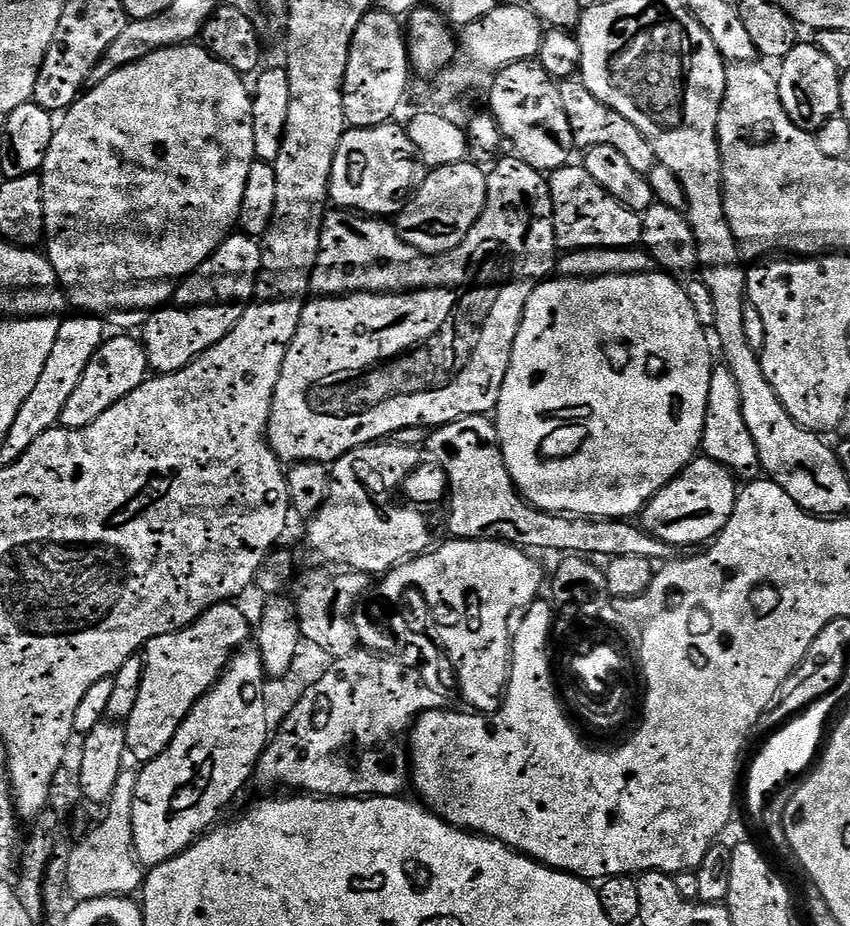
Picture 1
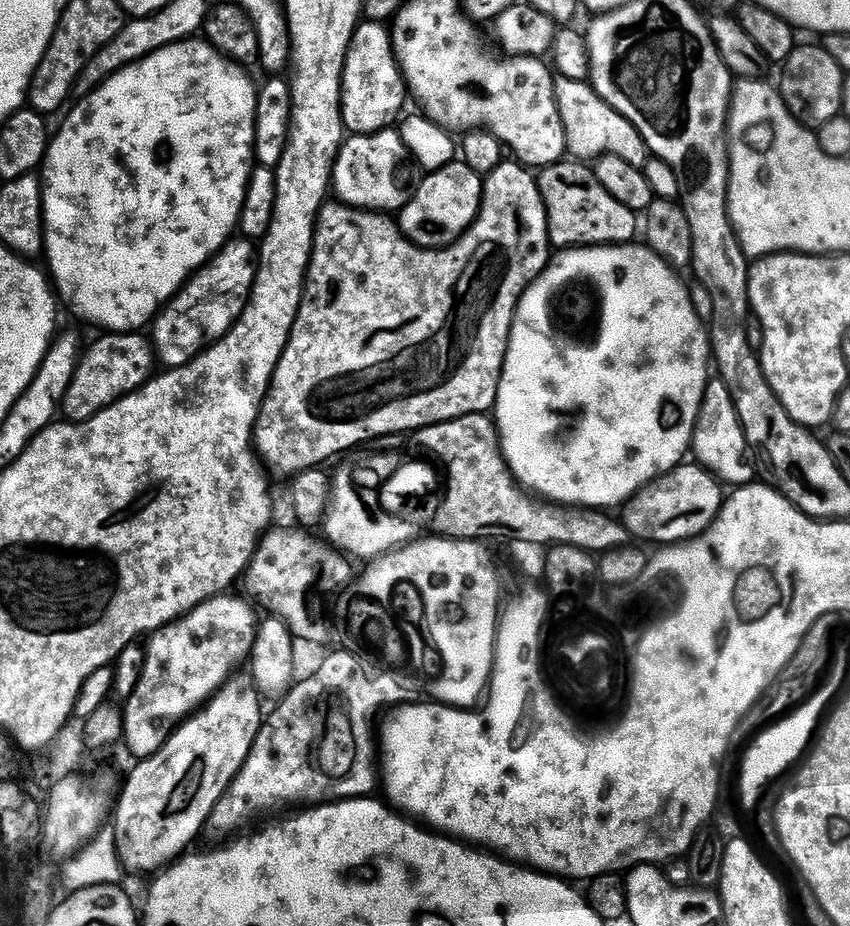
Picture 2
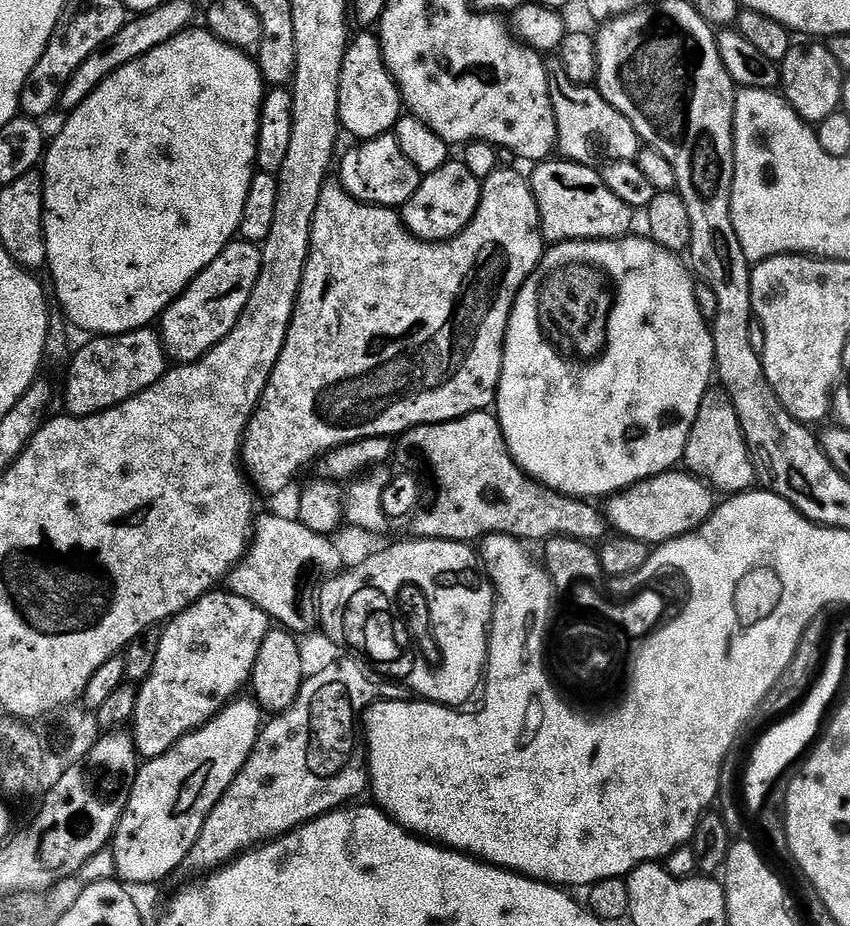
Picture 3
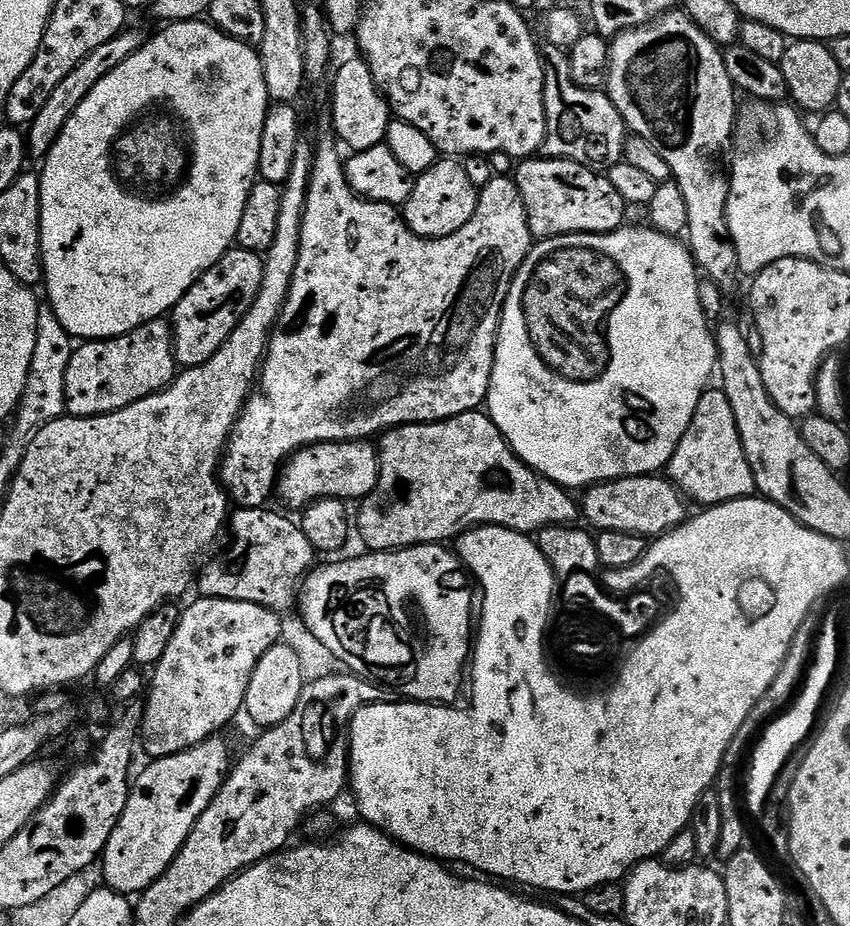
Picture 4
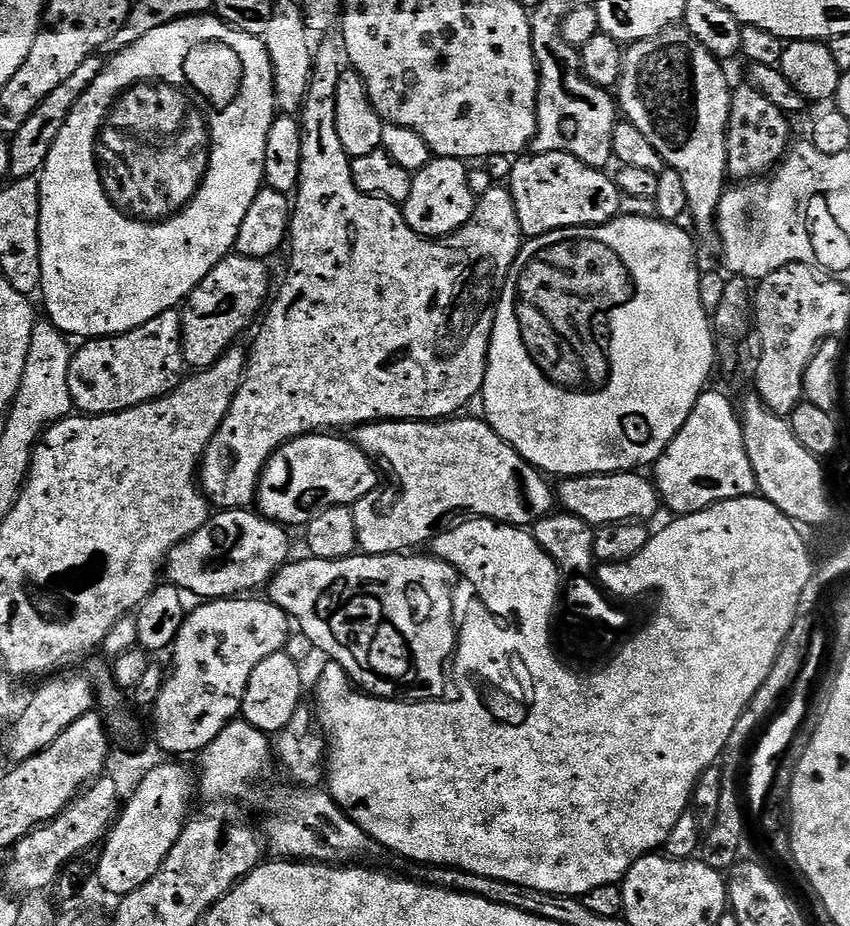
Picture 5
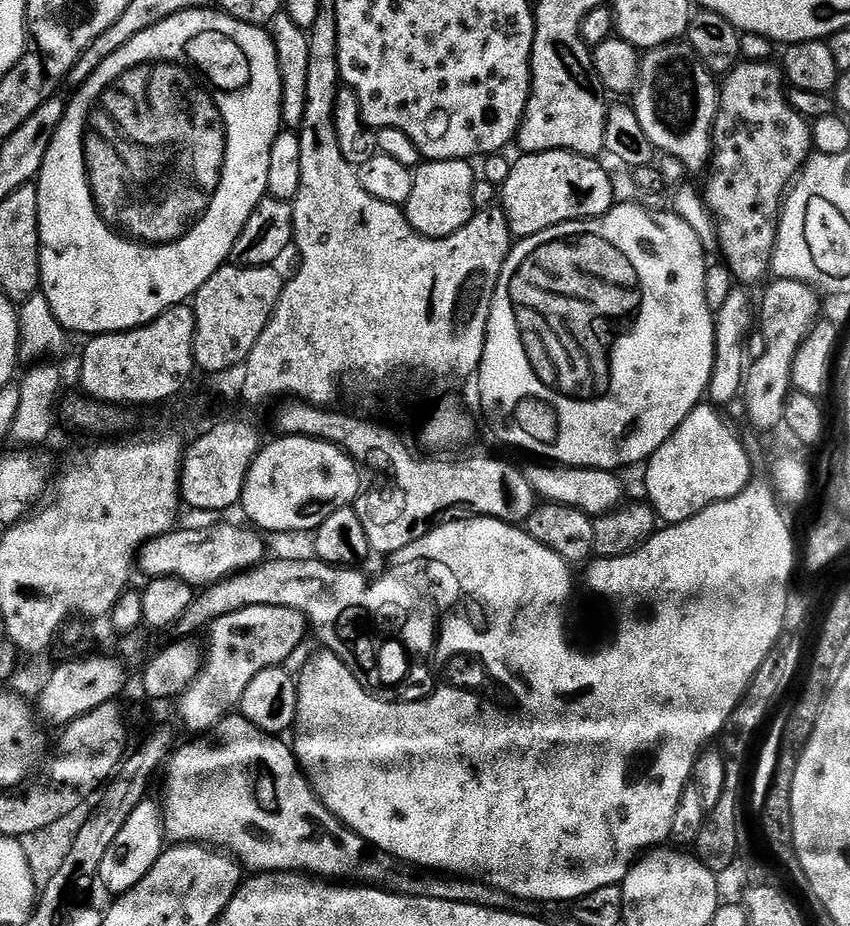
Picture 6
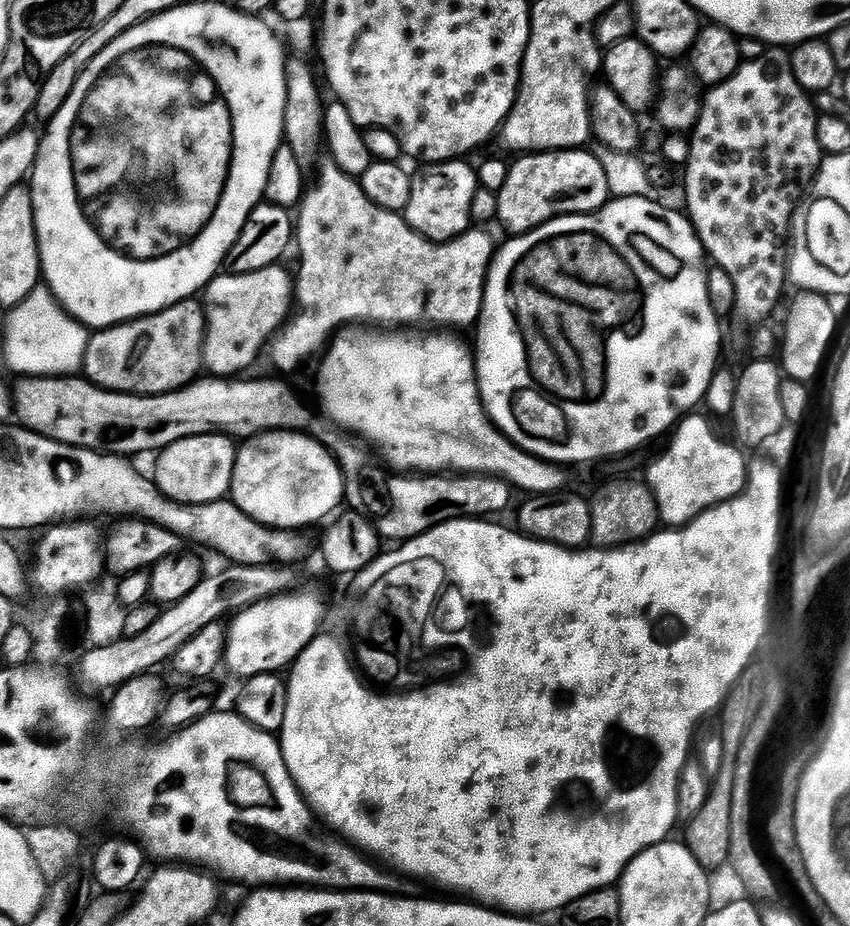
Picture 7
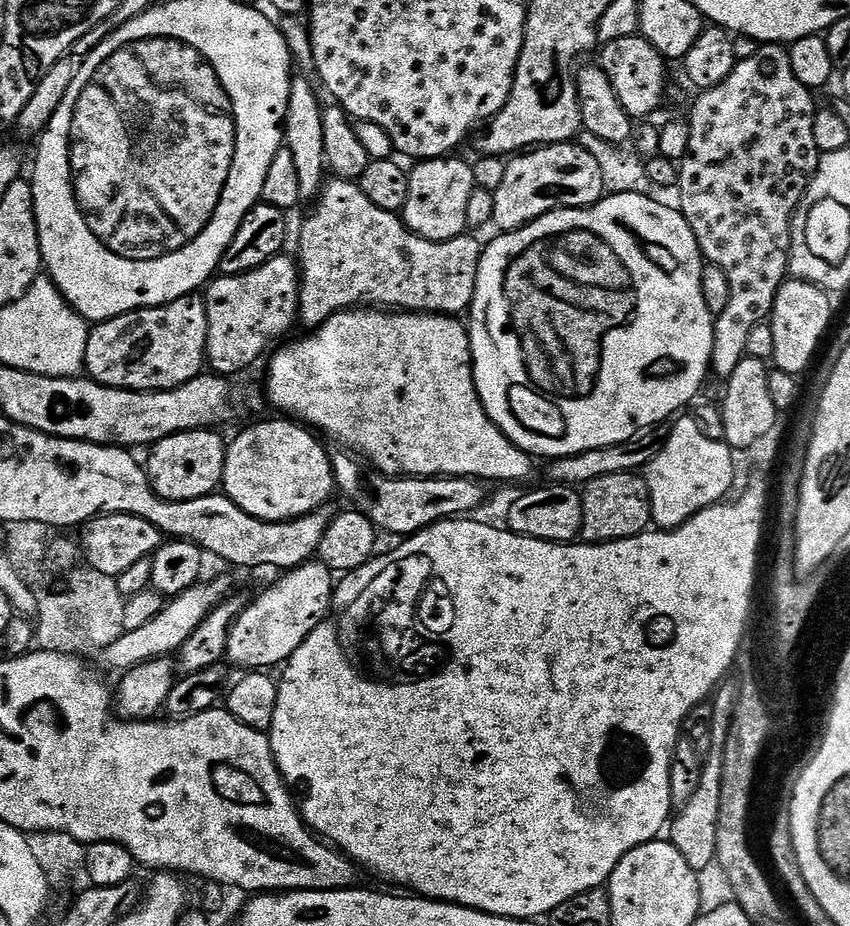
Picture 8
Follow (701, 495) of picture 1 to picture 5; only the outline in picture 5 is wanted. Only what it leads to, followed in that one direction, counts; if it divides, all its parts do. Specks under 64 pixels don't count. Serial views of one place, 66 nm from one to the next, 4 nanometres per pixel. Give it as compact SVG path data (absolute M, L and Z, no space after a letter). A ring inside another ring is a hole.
M633 470L631 472L603 472L602 474L586 474L585 476L570 476L564 479L561 479L558 484L558 504L563 511L569 512L572 516L577 516L582 518L582 522L591 524L593 529L605 528L607 524L626 524L629 522L648 522L648 519L655 514L656 511L661 511L662 501L660 499L660 493L656 490L656 485L651 479L648 480L641 474L639 471Z

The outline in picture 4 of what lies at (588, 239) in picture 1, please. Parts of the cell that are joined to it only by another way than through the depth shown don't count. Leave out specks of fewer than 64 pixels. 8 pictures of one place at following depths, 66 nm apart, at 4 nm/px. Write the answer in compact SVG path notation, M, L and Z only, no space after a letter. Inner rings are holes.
M529 158L514 172L536 240L549 240L575 232L615 232L625 223L622 194L610 186L607 175L573 160Z

